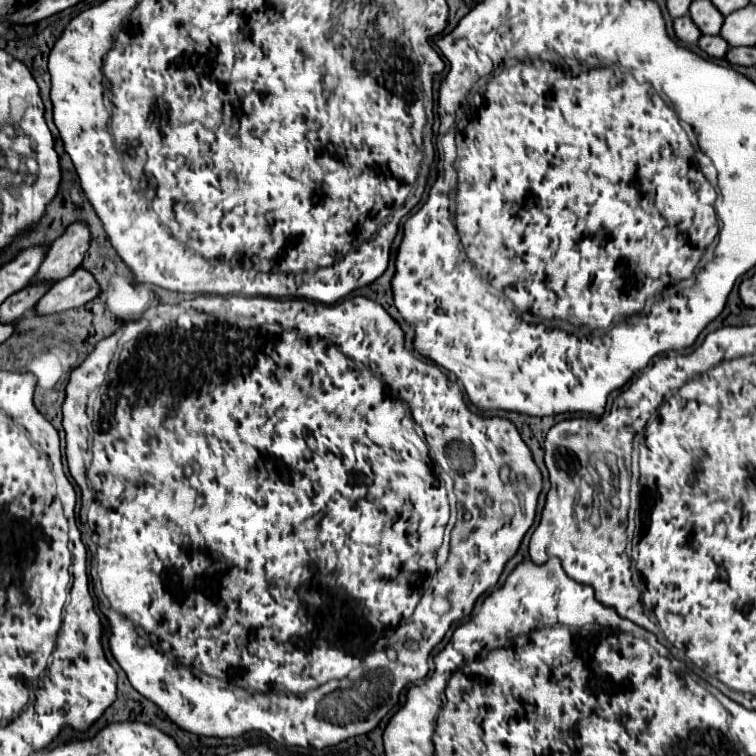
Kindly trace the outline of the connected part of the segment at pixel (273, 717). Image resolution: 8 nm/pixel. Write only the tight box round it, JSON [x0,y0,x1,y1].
[62,296,542,748]

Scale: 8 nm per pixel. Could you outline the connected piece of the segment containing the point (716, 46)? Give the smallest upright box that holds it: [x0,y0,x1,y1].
[698,34,730,58]

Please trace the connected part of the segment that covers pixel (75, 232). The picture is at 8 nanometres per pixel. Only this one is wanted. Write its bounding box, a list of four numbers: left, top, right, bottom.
[34,222,90,282]

